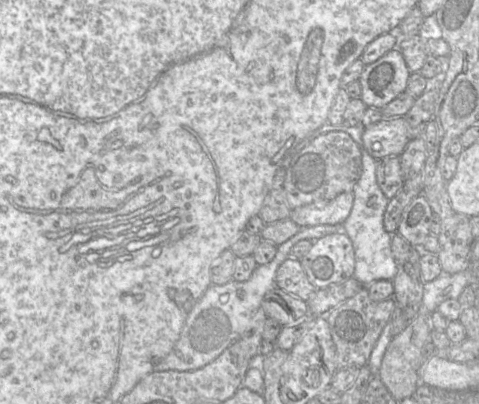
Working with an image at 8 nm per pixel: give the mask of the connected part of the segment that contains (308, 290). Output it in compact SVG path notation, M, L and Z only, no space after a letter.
M288 257L277 269L275 285L297 298L307 301L316 291L299 259Z

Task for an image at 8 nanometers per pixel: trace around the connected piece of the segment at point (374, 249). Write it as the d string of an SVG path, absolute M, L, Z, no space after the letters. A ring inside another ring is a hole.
M346 125L347 134L357 143L361 153L362 171L353 187L353 205L350 214L342 223L342 231L352 241L355 254L355 269L353 278L364 286L370 285L378 280L393 280L398 264L395 261L391 250L392 234L384 228L383 217L389 199L381 191L376 179L376 159L365 149L363 143L363 127Z

